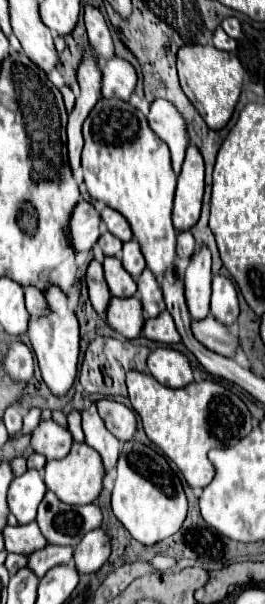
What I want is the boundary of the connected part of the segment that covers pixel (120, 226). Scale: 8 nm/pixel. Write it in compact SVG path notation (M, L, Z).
M101 208L99 214L101 214L101 220L103 220L105 228L107 228L111 234L115 234L121 242L127 242L127 240L133 238L127 220L125 220L119 212L115 212L113 208Z

